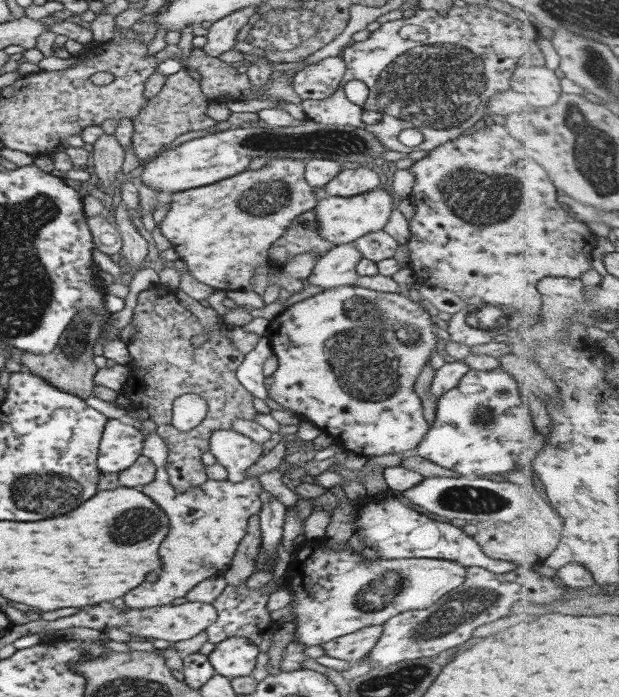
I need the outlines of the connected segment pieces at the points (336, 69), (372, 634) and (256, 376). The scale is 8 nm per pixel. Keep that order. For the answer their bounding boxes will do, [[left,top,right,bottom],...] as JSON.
[[292,57,345,100],[321,625,382,663],[236,336,274,400]]

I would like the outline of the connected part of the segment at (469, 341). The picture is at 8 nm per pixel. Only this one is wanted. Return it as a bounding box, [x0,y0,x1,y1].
[447,306,502,348]

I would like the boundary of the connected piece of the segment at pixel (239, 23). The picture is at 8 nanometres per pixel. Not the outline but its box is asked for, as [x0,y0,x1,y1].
[202,6,256,57]

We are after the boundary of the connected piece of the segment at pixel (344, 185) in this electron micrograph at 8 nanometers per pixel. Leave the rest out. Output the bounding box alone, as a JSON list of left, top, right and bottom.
[324,166,380,197]

